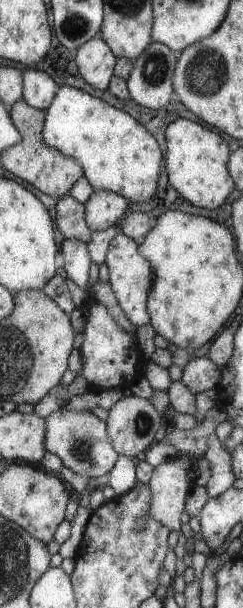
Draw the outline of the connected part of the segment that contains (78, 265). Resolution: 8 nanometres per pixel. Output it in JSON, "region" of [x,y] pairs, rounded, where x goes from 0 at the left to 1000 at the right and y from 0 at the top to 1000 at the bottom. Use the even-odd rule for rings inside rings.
{"region":[[[267,391],[255,398],[255,426],[259,452],[358,475],[379,434],[358,401],[317,391]]]}

